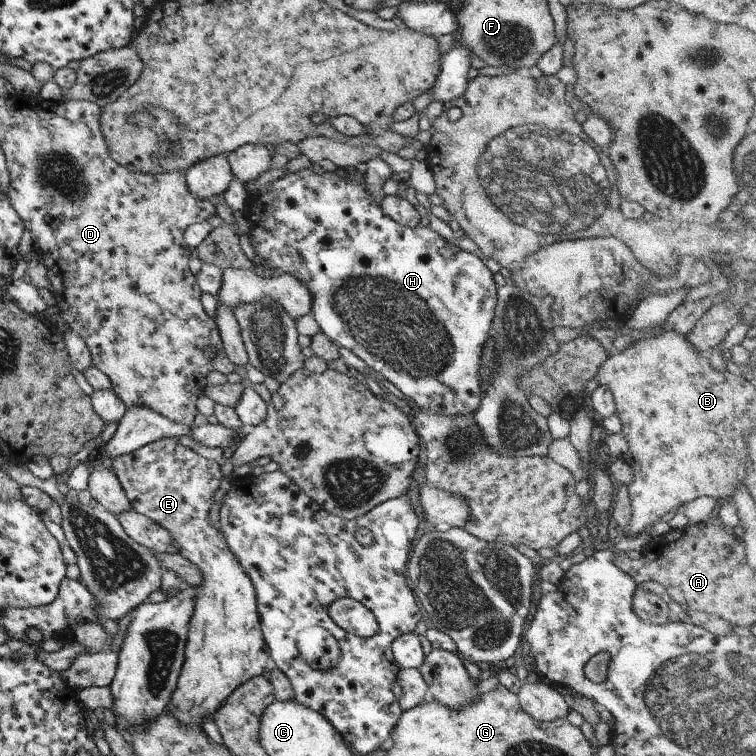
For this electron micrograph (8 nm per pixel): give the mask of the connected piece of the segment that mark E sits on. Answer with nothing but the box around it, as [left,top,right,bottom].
[104,438,271,726]

